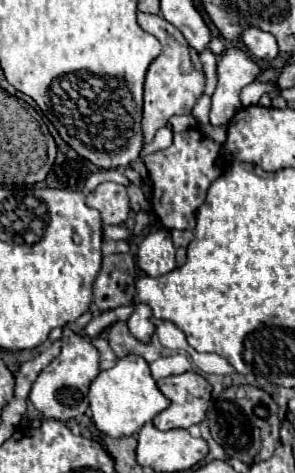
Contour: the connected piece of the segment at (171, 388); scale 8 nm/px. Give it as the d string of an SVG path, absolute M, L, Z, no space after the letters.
M183 372L157 380L159 390L171 400L171 406L155 416L153 424L159 430L189 428L205 420L211 400L211 384L197 372Z

